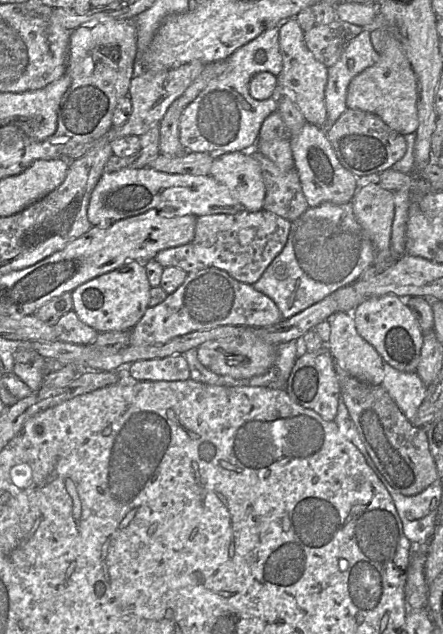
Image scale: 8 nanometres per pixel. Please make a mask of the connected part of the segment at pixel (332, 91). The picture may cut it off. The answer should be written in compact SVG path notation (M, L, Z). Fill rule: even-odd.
M369 29L350 37L340 59L327 69L325 87L327 125L333 124L347 110L347 90L351 80L374 65L380 54L372 46Z

